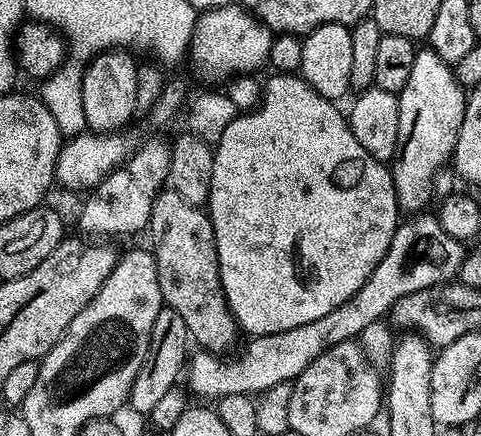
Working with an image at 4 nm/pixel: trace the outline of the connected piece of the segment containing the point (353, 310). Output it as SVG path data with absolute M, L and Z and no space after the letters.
M423 211L400 220L389 243L389 251L385 251L381 263L373 267L373 275L365 279L357 295L341 303L341 307L329 311L329 315L321 315L321 319L305 323L305 327L293 327L293 331L251 337L248 345L236 357L222 357L212 351L192 352L185 366L186 388L199 397L218 399L225 395L260 395L266 389L275 389L283 384L286 386L294 382L301 371L305 371L305 367L309 367L309 363L313 363L313 359L317 359L317 355L329 347L342 341L359 339L369 323L386 318L394 310L395 304L405 299L405 295L450 282L459 272L465 245L445 232L438 216L430 217L429 214Z

